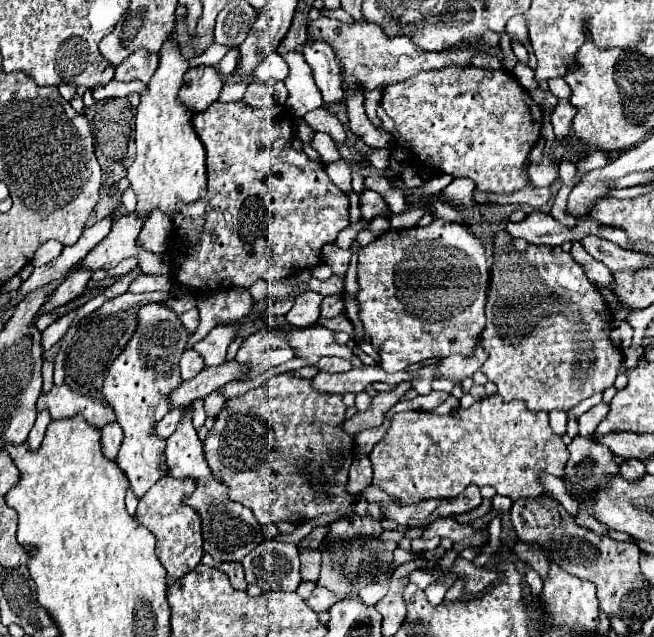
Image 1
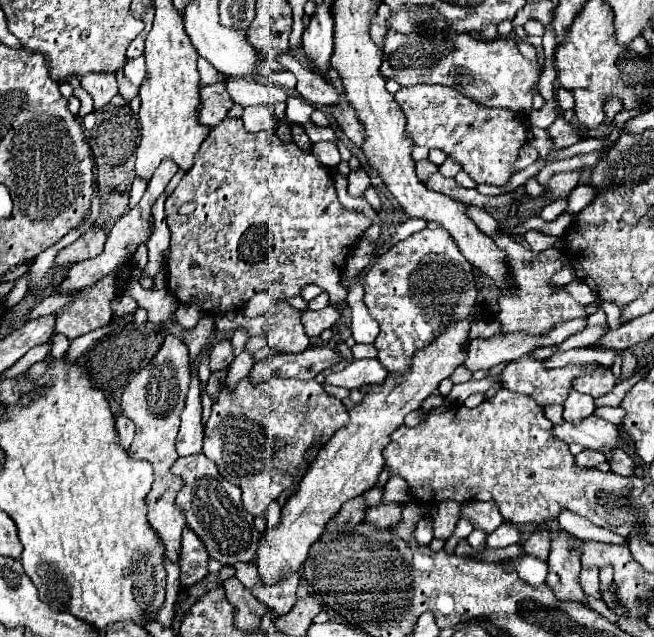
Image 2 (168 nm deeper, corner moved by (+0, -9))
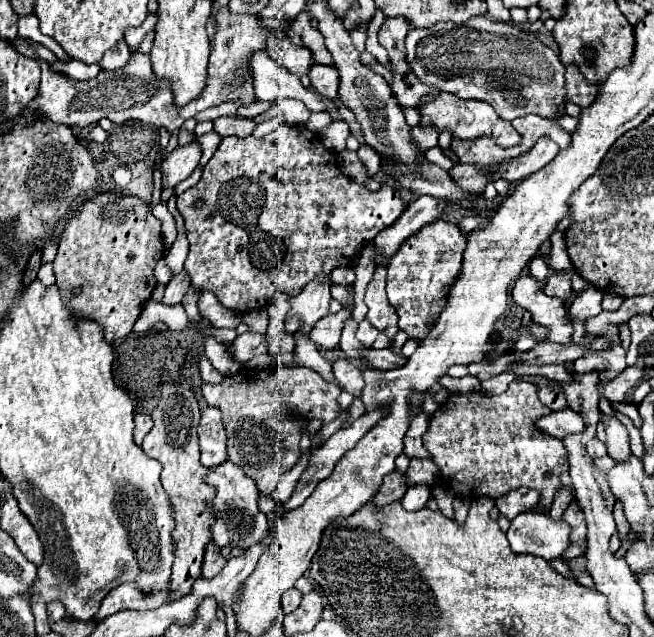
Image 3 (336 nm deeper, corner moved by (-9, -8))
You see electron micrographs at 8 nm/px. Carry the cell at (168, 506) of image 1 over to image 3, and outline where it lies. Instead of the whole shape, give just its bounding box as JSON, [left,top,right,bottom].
[201,543,227,579]

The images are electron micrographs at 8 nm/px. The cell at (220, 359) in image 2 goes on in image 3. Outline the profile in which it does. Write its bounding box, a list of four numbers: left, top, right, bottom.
[231,333,267,363]

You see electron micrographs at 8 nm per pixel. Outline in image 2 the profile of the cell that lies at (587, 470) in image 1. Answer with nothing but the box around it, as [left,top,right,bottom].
[576,450,606,466]

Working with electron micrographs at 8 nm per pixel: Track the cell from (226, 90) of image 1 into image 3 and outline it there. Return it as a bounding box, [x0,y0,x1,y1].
[197,130,222,167]

